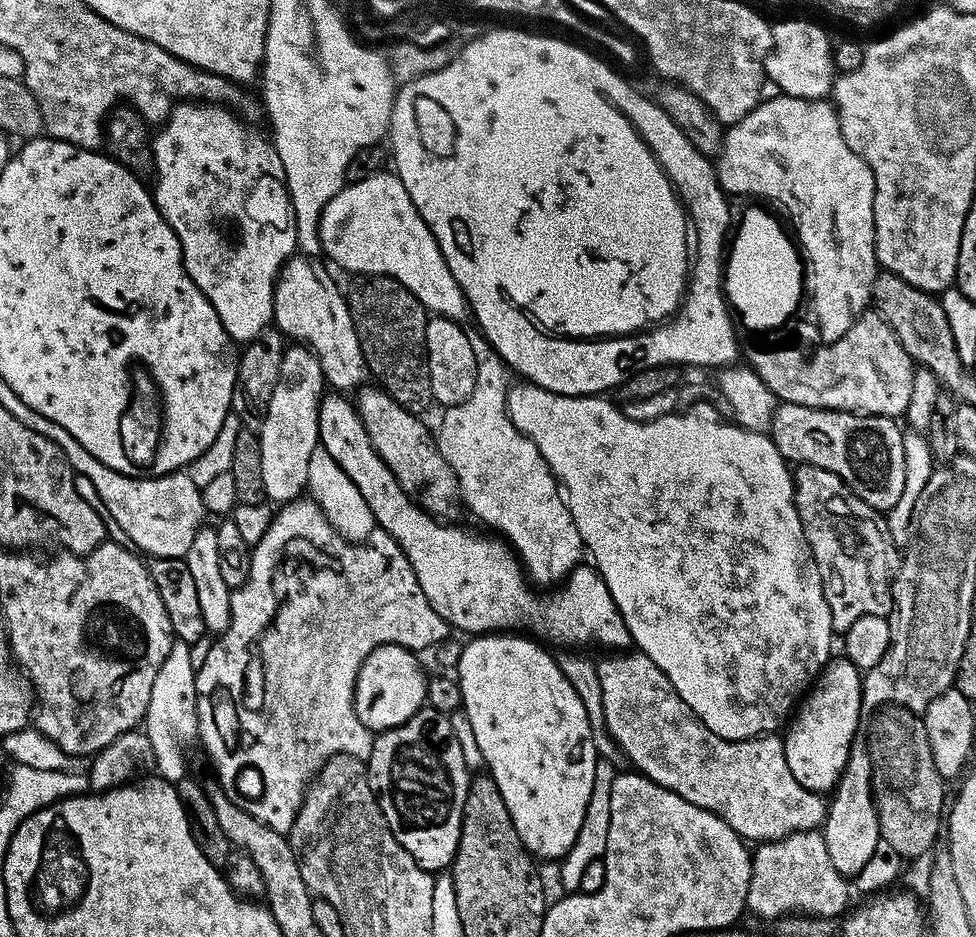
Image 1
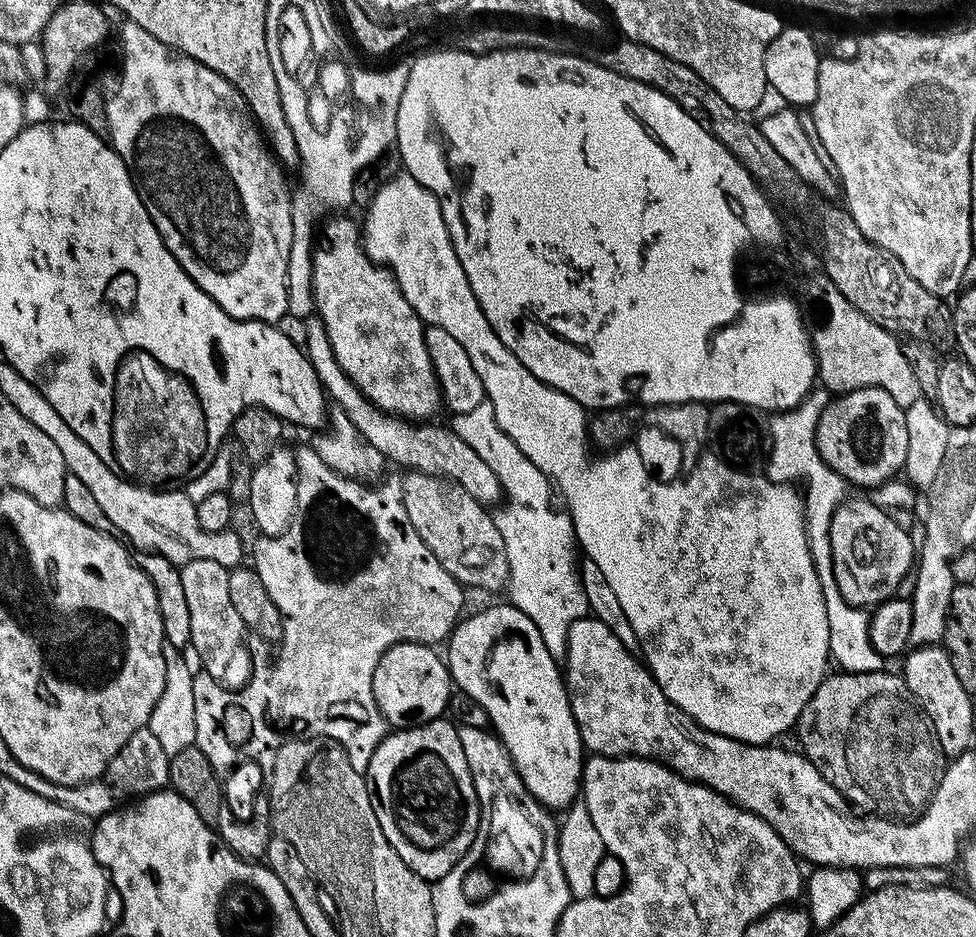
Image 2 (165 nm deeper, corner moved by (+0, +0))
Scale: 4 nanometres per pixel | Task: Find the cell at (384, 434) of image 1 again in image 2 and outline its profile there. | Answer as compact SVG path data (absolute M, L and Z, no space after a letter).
M408 470L403 473L402 502L406 506L406 518L410 518L410 526L426 542L430 554L438 558L438 562L451 574L460 585L469 589L481 588L484 592L496 592L505 587L508 582L508 563L506 562L506 546L502 534L498 534L498 526L493 513L485 505L479 504L460 484L444 476L427 476L424 472Z

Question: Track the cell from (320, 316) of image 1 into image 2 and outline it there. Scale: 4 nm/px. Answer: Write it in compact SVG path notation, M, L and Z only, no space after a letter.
M312 318L305 324L308 325L304 328L302 347L308 361L314 366L327 399L331 403L333 400L340 407L337 409L348 417L365 445L368 443L386 459L401 464L401 469L424 472L427 476L444 476L455 484L460 484L462 490L466 490L466 494L470 494L470 498L474 498L479 504L496 506L501 503L502 489L498 476L494 474L494 470L490 470L490 466L486 466L486 462L482 462L482 458L478 458L477 452L471 446L466 446L466 442L458 438L458 434L451 427L444 425L443 428L440 424L432 424L436 422L413 422L407 418L389 415L381 408L373 406L356 387L356 383L345 374L342 366L338 366L323 322Z

